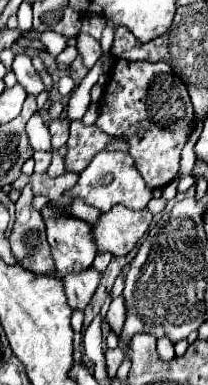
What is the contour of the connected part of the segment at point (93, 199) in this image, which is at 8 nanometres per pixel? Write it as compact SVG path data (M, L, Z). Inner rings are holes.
M101 151L97 153L97 157L91 161L91 165L79 175L79 181L73 189L69 189L63 199L59 201L51 201L51 205L55 207L55 211L61 215L61 217L71 217L69 209L71 209L71 203L75 199L83 199L87 205L93 205L97 207L99 211L101 209L111 209L113 205L125 205L129 209L145 209L147 203L153 199L153 191L145 185L141 173L137 171L135 167L135 161L131 155L127 153L121 153L121 151ZM105 173L113 173L113 181L109 185L101 185L101 179L105 177Z

